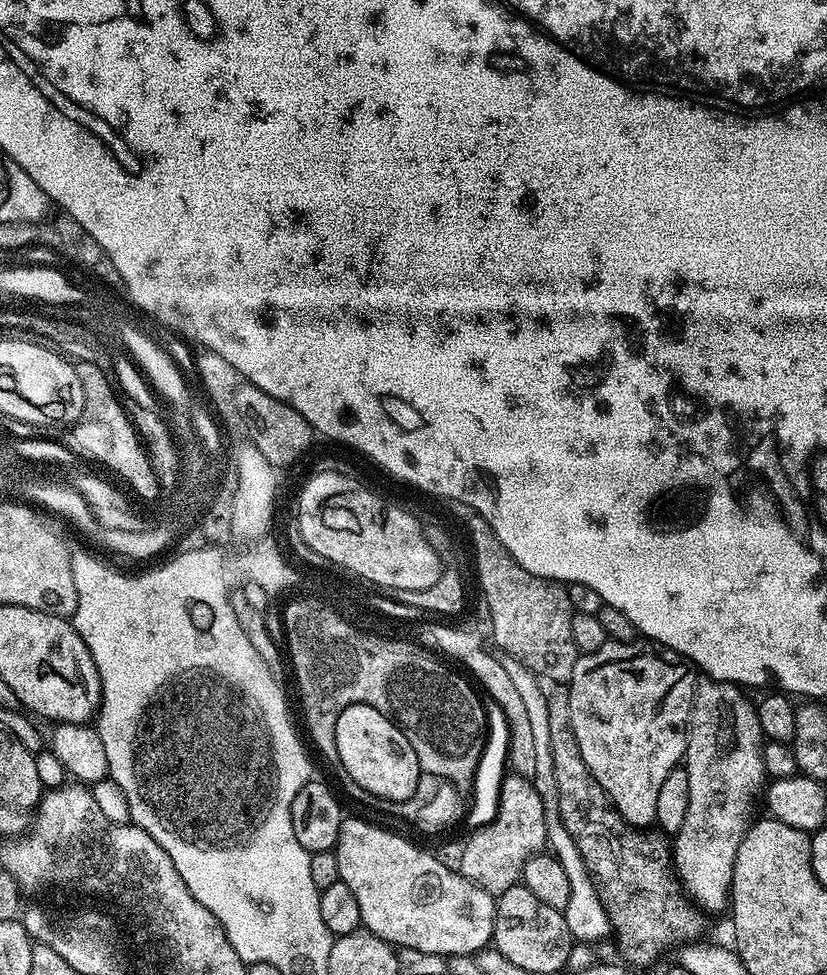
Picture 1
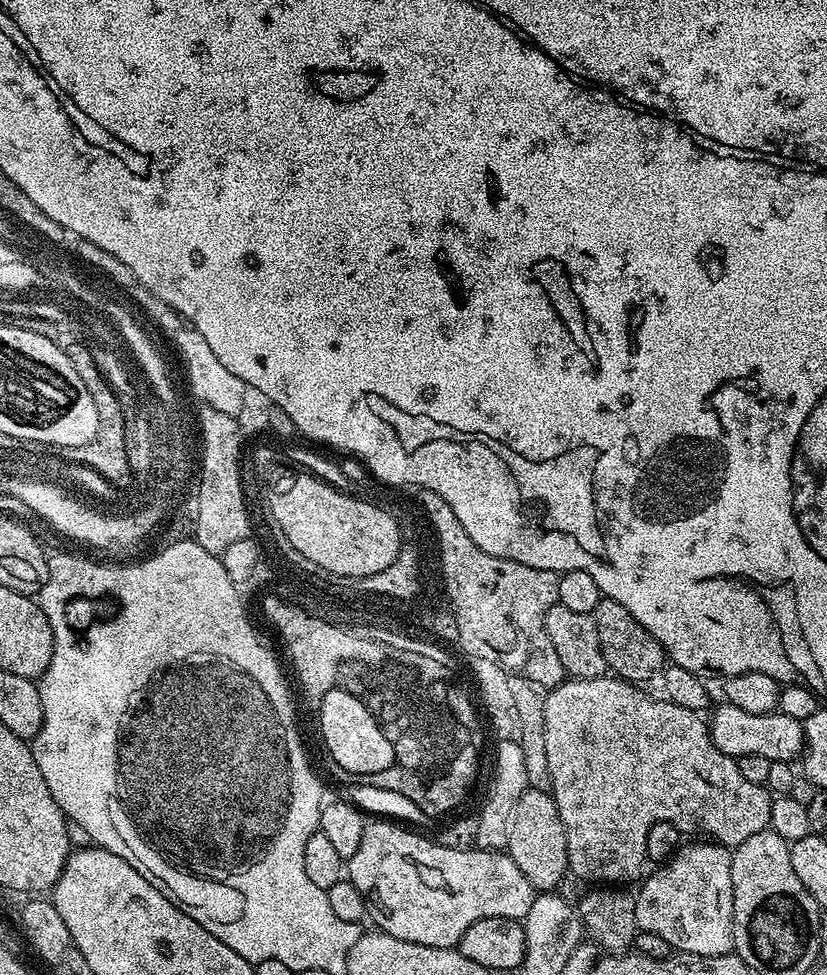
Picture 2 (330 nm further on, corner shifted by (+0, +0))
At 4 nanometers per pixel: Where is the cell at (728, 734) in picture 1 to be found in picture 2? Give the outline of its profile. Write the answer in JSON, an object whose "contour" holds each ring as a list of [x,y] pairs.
{"contour":[[[692,842],[660,868],[635,893],[636,927],[666,938],[677,953],[689,956],[726,956],[733,951],[734,890],[730,878],[732,852],[715,842]]]}

